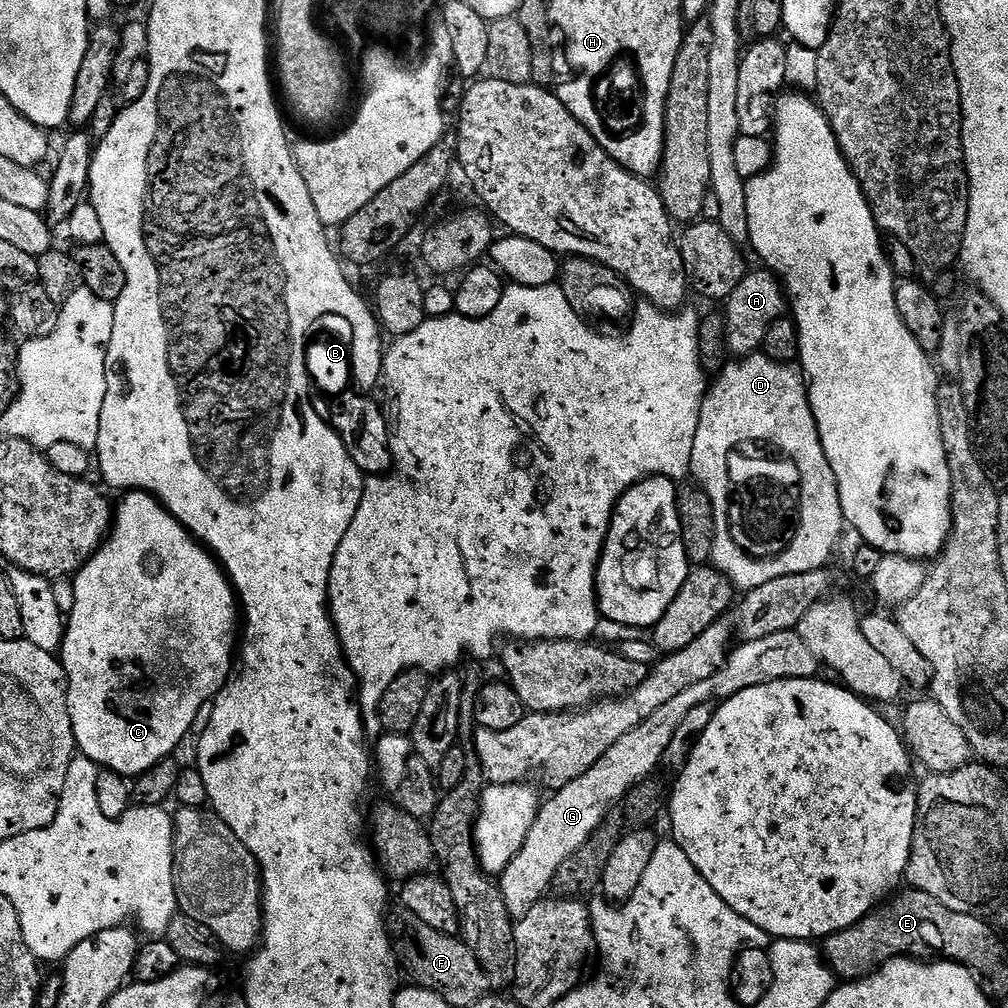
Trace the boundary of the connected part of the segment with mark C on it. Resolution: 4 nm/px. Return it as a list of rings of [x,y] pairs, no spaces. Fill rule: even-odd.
[[[128,490],[114,508],[112,527],[98,551],[75,573],[74,610],[67,613],[62,645],[62,663],[68,679],[68,709],[77,749],[91,763],[101,769],[117,772],[120,776],[135,778],[160,760],[167,760],[184,740],[184,735],[196,724],[196,719],[205,711],[209,702],[228,683],[234,672],[234,653],[238,648],[238,597],[232,583],[224,575],[219,560],[188,531],[178,518],[174,518],[163,504],[148,492]]]

